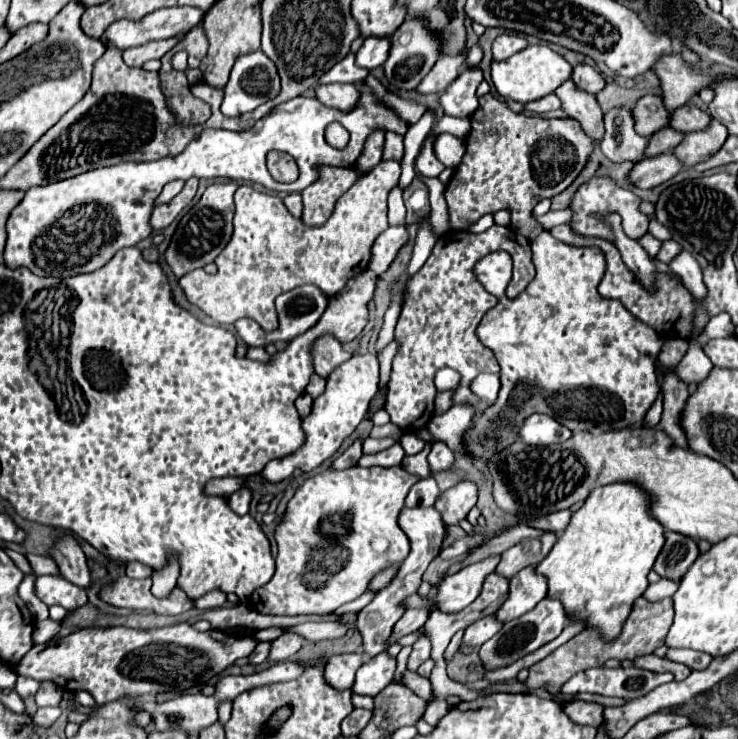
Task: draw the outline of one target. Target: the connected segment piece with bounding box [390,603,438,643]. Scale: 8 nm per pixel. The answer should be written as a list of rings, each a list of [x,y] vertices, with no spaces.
[[[434,603],[432,607],[406,609],[404,615],[402,615],[402,617],[398,619],[398,623],[394,625],[394,635],[390,637],[390,643],[394,643],[396,639],[400,639],[400,637],[404,637],[404,635],[408,635],[408,633],[414,633],[414,631],[422,629],[424,623],[426,623],[426,619],[428,619],[428,615],[430,615],[430,611],[432,611],[434,607],[438,607],[438,603]]]

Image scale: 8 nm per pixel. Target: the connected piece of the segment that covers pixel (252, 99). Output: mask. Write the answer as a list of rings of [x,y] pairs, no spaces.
[[[252,51],[246,55],[240,55],[232,67],[230,81],[224,87],[224,101],[222,101],[222,113],[228,117],[238,117],[248,111],[254,111],[258,105],[266,103],[280,91],[280,77],[276,71],[276,65],[272,59],[268,59],[262,51]]]

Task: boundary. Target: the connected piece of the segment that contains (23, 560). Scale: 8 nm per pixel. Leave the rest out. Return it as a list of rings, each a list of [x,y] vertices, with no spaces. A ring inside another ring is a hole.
[[[4,549],[8,553],[9,557],[14,561],[15,565],[26,575],[31,573],[31,567],[27,558],[16,551],[10,549]]]

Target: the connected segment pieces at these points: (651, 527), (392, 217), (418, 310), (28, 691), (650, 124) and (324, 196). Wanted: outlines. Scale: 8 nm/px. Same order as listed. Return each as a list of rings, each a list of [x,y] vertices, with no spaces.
[[[628,481],[594,489],[582,509],[572,515],[548,557],[538,565],[538,573],[548,577],[548,597],[562,601],[566,613],[572,613],[574,619],[586,619],[588,627],[598,627],[608,641],[622,631],[622,623],[626,621],[634,599],[638,599],[648,587],[648,573],[666,541],[666,529],[652,517],[650,501],[650,495],[646,495],[640,485]]]
[[[396,189],[394,193],[390,193],[390,203],[388,203],[388,223],[396,225],[396,223],[404,223],[406,217],[406,207],[402,201],[402,191]]]
[[[494,225],[484,233],[468,233],[468,231],[448,231],[434,245],[434,253],[428,257],[424,267],[406,283],[406,303],[402,307],[396,339],[402,343],[394,361],[392,361],[392,377],[390,391],[384,405],[384,411],[390,415],[390,421],[404,431],[418,431],[426,427],[434,413],[434,375],[442,367],[450,367],[462,373],[460,387],[456,389],[454,403],[470,401],[476,405],[476,411],[482,413],[488,405],[482,403],[470,391],[470,381],[480,373],[498,373],[498,361],[494,353],[478,343],[476,327],[484,313],[492,309],[498,299],[490,295],[482,283],[474,275],[474,265],[494,251],[508,251],[514,261],[512,281],[508,289],[512,289],[512,297],[516,297],[526,285],[534,279],[534,263],[530,255],[530,241],[522,239],[518,231],[512,227]]]
[[[18,677],[16,685],[14,685],[14,691],[24,699],[24,697],[32,697],[36,691],[38,691],[40,683],[36,679],[30,679],[30,677]]]
[[[644,95],[634,105],[634,119],[636,119],[636,131],[640,135],[650,137],[652,133],[660,131],[670,123],[670,111],[664,105],[664,99],[660,95]]]
[[[322,167],[320,179],[302,191],[304,213],[302,221],[306,225],[322,225],[334,211],[334,203],[346,189],[358,181],[360,173],[356,169],[336,169]]]

